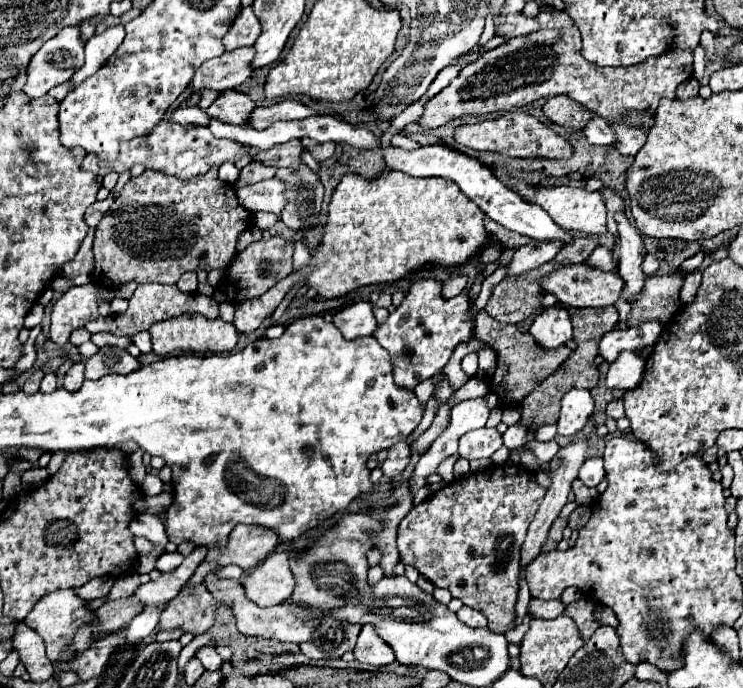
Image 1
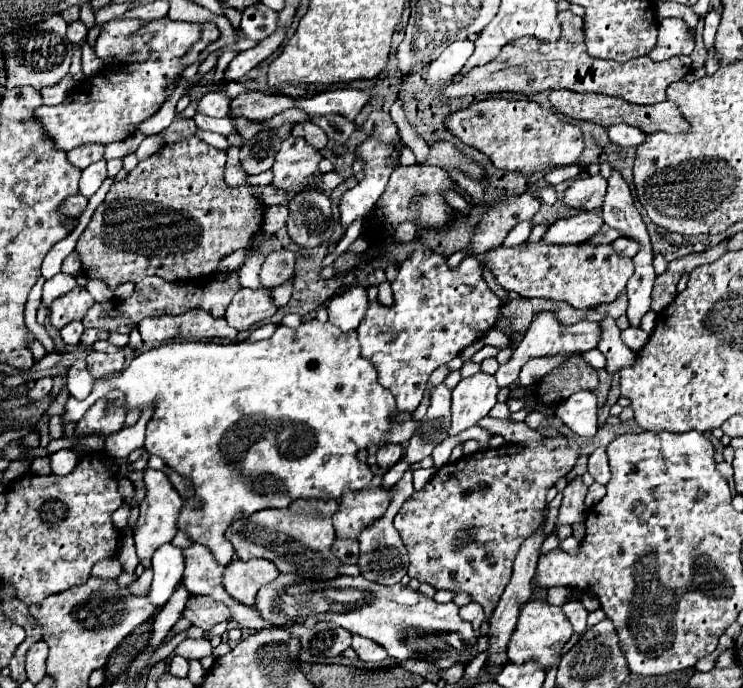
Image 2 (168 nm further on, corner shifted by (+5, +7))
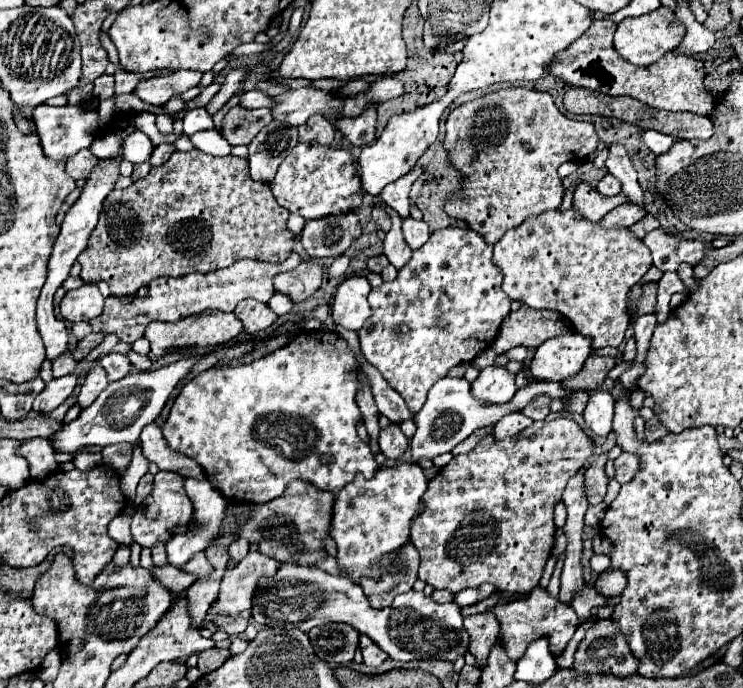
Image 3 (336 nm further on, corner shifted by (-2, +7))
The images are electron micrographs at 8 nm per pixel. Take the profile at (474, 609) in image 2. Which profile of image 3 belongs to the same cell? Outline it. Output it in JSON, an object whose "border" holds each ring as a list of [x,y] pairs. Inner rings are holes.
{"border":[[[485,610],[481,614],[465,616],[463,624],[471,636],[469,652],[477,656],[479,666],[485,666],[487,654],[499,636],[499,620],[495,618],[495,614],[491,610]]]}

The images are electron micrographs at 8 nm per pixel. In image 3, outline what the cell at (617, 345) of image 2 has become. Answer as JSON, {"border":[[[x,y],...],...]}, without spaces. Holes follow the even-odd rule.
{"border":[[[551,210],[527,218],[521,226],[509,230],[493,246],[493,262],[503,274],[503,292],[507,292],[511,300],[519,300],[535,308],[553,308],[561,312],[569,318],[579,334],[593,338],[593,348],[619,348],[629,322],[625,298],[631,286],[637,284],[653,264],[647,246],[627,228],[603,230],[599,224],[579,218],[573,210]]]}

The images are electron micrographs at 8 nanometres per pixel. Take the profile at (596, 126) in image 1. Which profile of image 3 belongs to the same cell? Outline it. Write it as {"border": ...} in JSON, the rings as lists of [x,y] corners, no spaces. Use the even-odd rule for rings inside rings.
{"border":[[[645,130],[645,132],[641,132],[641,140],[643,140],[643,144],[645,144],[651,152],[655,152],[655,154],[667,152],[667,150],[671,148],[671,144],[675,142],[675,138],[667,136],[667,134],[661,134],[661,132],[657,132],[657,130]]]}

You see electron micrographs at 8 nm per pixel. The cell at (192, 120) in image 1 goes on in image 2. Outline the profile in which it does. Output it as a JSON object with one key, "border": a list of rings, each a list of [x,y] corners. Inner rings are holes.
{"border":[[[208,92],[206,96],[202,96],[198,100],[198,112],[204,112],[208,116],[214,118],[226,118],[228,114],[228,106],[230,106],[232,98],[228,98],[224,92]]]}

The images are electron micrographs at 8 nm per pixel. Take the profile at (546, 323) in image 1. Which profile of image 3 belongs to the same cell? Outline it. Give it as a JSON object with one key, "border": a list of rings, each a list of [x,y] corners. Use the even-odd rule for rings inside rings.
{"border":[[[567,332],[557,338],[545,340],[537,346],[529,362],[529,372],[535,380],[563,380],[577,374],[589,358],[591,338],[579,332]]]}

